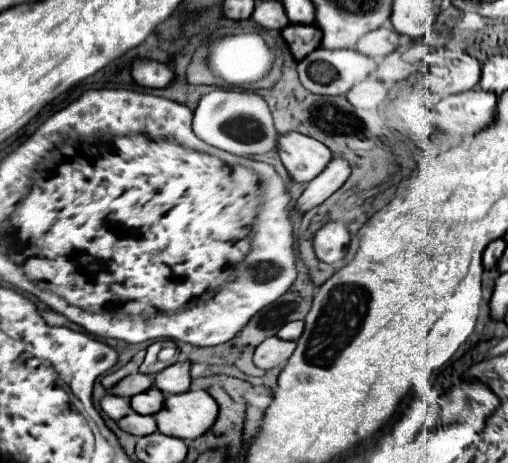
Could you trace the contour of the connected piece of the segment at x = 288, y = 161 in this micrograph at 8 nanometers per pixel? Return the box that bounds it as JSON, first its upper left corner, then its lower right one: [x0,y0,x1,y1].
[278,133,334,185]

